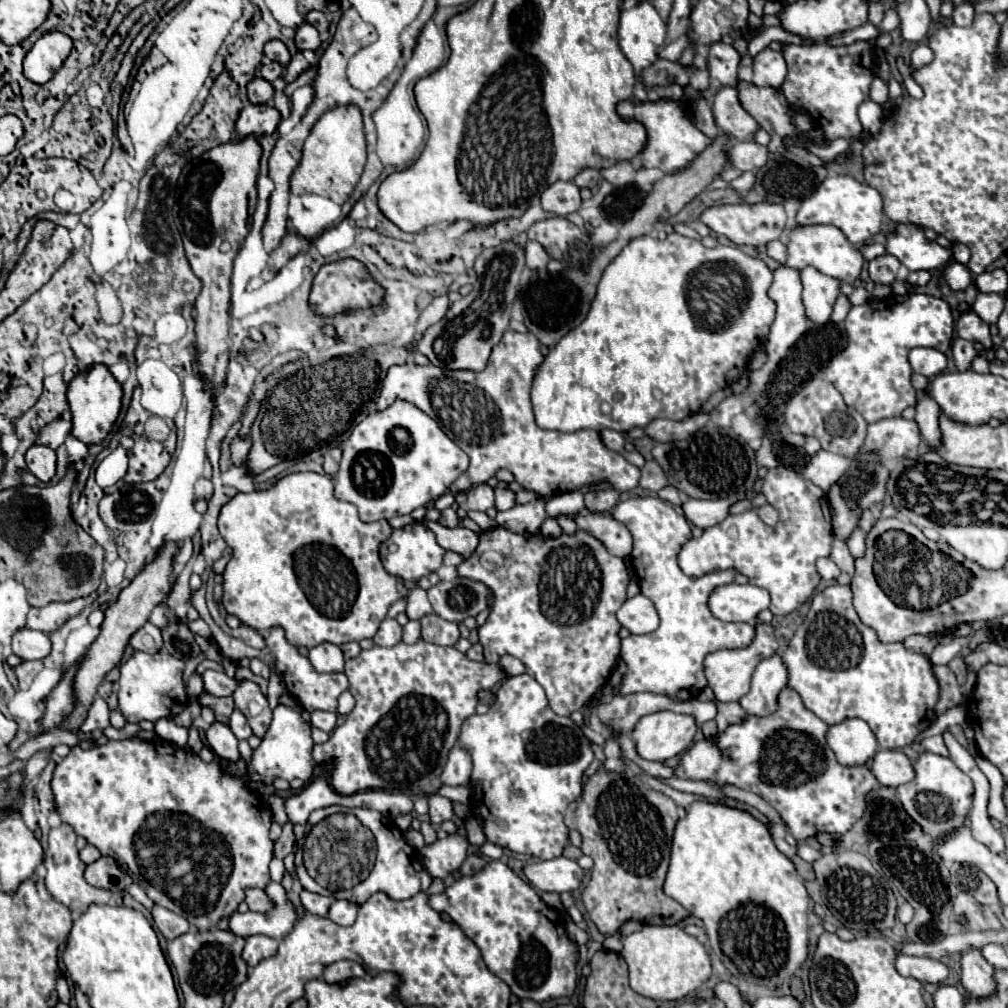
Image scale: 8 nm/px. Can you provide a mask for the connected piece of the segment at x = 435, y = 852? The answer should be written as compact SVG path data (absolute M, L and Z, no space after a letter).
M450 835L446 839L438 839L432 845L424 845L420 849L422 863L430 877L436 879L450 879L456 869L460 869L462 861L466 859L468 841L462 835Z

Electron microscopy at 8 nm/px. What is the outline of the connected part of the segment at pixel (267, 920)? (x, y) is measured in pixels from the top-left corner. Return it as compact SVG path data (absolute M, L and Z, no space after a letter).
M270 883L264 891L276 903L276 907L268 913L232 913L228 925L234 935L250 937L262 933L274 939L282 939L292 931L296 923L296 911L292 909L284 887L278 883Z

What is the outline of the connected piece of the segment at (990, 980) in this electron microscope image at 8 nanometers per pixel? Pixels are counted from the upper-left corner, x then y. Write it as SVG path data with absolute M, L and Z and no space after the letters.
M970 949L962 953L962 985L966 987L968 995L974 999L986 999L994 995L994 967L986 963L980 951Z

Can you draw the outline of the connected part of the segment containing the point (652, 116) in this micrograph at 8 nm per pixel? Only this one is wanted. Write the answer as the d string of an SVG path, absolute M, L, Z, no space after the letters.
M622 101L618 105L618 113L626 119L642 121L648 131L648 145L640 153L644 167L658 167L664 173L674 173L684 169L696 155L700 155L710 145L710 139L700 129L696 129L696 125L684 115L684 111L676 101L658 101L658 103Z

